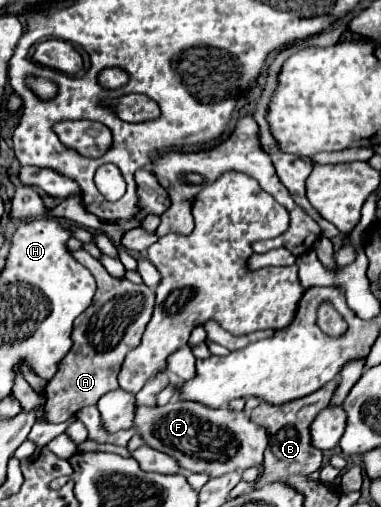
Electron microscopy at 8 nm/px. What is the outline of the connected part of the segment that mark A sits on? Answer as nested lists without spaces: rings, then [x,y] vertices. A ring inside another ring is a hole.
[[[83,249],[75,251],[73,257],[91,271],[91,275],[97,281],[97,293],[89,309],[75,319],[71,335],[75,347],[67,353],[67,357],[63,357],[63,361],[59,361],[57,373],[45,387],[45,399],[47,399],[45,419],[49,423],[67,421],[79,409],[95,405],[105,393],[115,391],[119,387],[117,385],[119,367],[125,355],[139,345],[141,335],[153,317],[153,305],[155,305],[155,291],[149,289],[147,285],[135,285],[127,279],[111,277],[105,271],[105,267]],[[77,345],[91,345],[91,349]]]

